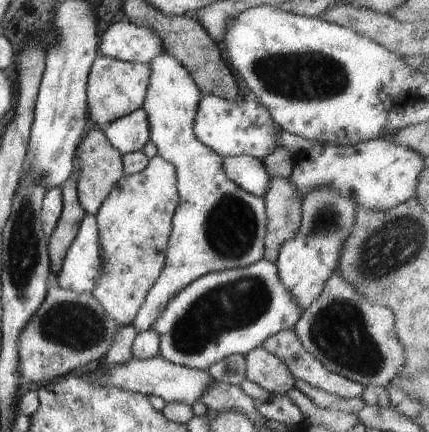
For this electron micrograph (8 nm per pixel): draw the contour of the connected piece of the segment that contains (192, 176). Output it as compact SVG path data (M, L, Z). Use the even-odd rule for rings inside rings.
M165 51L159 56L155 56L153 60L149 60L147 66L151 68L151 74L149 74L149 86L147 86L143 110L148 116L150 140L157 146L158 154L173 164L173 168L177 172L177 188L180 199L173 215L163 272L161 272L159 280L153 284L153 288L149 290L149 294L147 294L143 306L139 308L137 318L132 324L137 333L149 331L149 328L155 324L155 318L159 318L159 314L167 306L167 302L179 290L197 278L214 272L237 270L257 264L263 259L267 230L267 210L265 210L263 198L249 194L232 180L229 180L227 173L223 170L223 157L195 138L193 122L195 122L197 106L199 106L199 100L202 96L191 73L181 62Z

